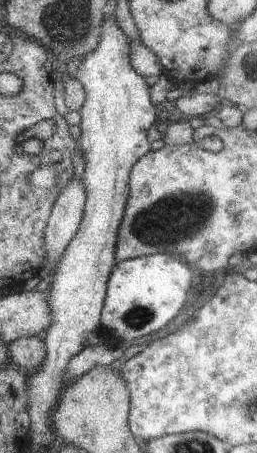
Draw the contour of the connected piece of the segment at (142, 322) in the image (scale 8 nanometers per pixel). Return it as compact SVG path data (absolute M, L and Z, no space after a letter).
M166 254L119 260L111 271L101 309L102 325L96 330L99 342L124 352L131 341L160 331L182 309L191 286L190 266Z

